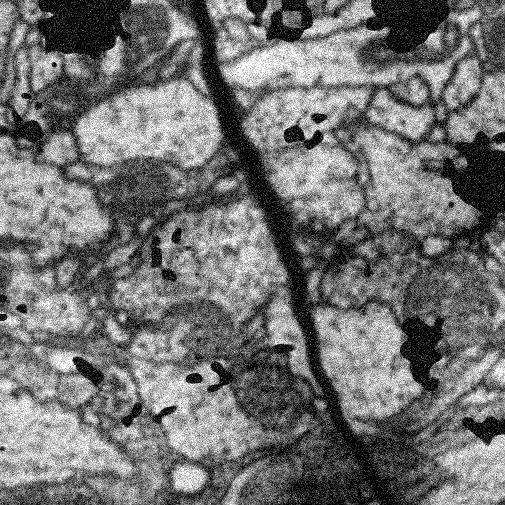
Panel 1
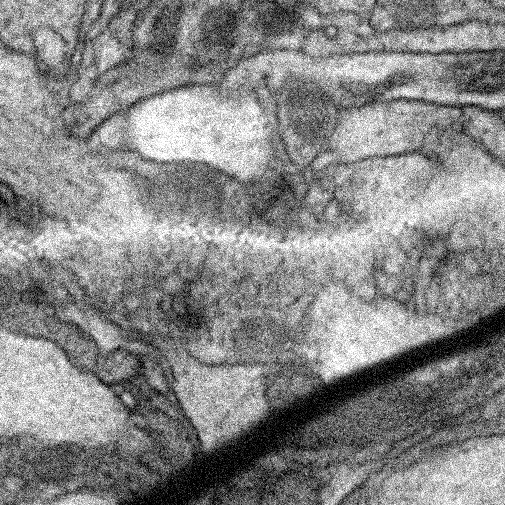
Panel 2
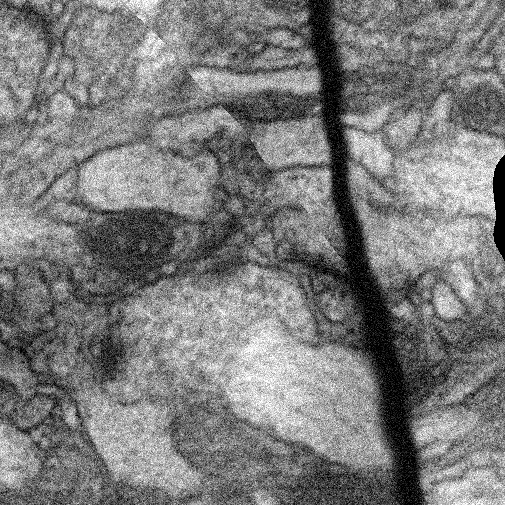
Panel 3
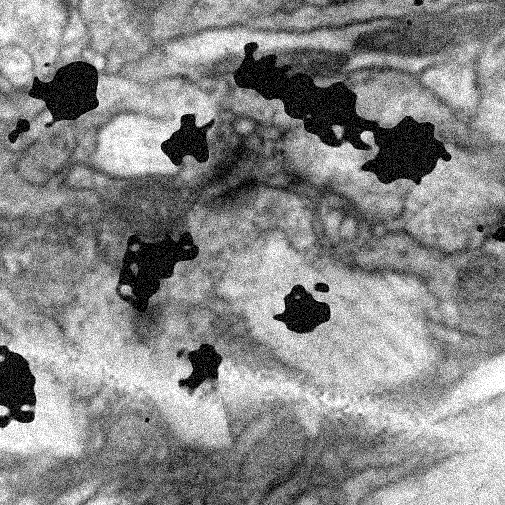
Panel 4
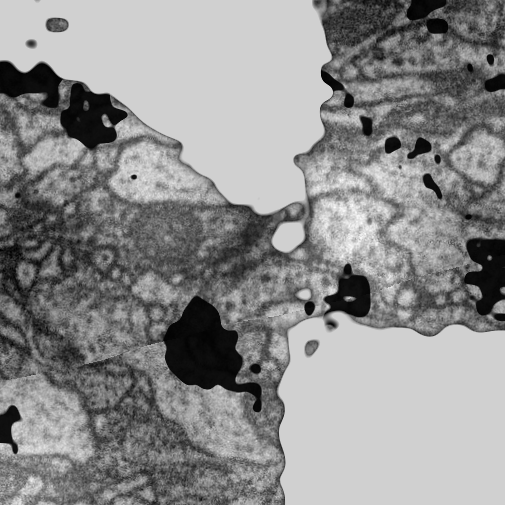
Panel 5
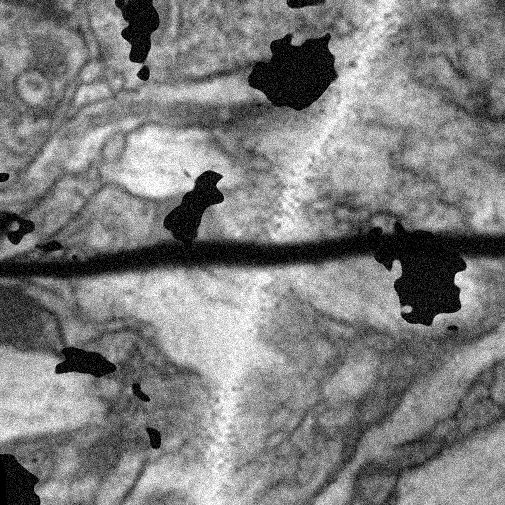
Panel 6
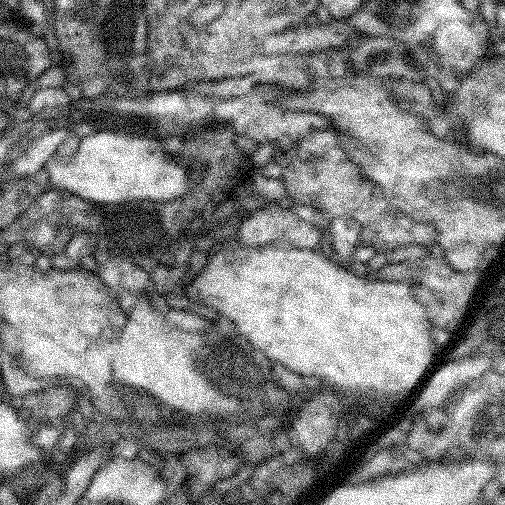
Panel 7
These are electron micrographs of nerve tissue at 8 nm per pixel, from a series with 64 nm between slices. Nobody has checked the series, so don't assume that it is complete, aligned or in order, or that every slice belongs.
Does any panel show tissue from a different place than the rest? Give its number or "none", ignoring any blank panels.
none

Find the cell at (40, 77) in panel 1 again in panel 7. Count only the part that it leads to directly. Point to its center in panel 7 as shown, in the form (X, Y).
(46, 98)

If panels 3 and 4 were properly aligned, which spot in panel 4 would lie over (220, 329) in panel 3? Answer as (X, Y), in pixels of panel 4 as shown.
(237, 252)

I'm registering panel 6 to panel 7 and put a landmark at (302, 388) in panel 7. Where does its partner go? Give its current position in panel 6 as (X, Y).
(345, 334)

